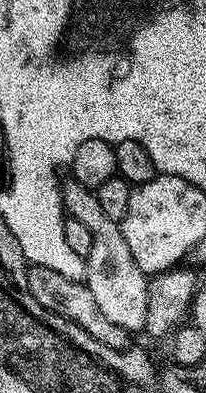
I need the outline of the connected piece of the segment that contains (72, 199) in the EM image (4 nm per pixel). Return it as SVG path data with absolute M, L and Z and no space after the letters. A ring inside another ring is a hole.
M74 178L68 179L62 185L63 206L66 215L73 220L85 222L89 234L93 238L93 246L85 258L87 274L85 283L89 294L97 302L99 309L104 312L105 318L117 322L128 334L145 329L145 306L147 305L148 273L133 262L133 254L129 254L129 246L125 246L125 238L120 221L109 218L101 210L101 202L97 202L94 191L78 184Z

